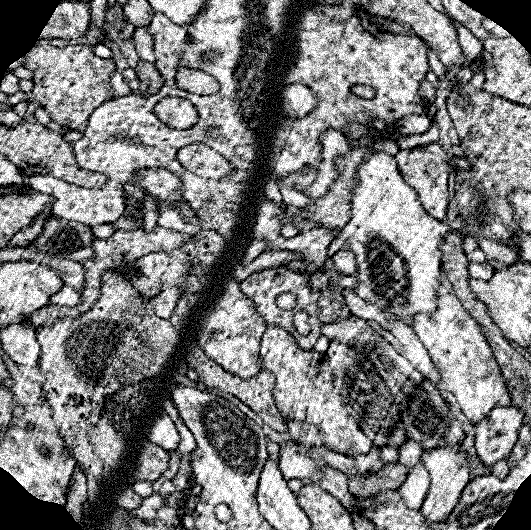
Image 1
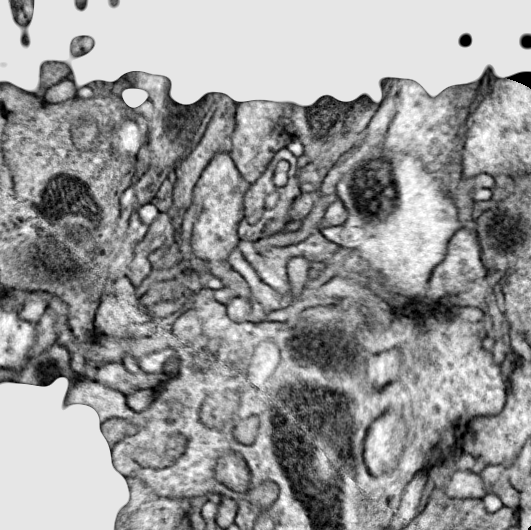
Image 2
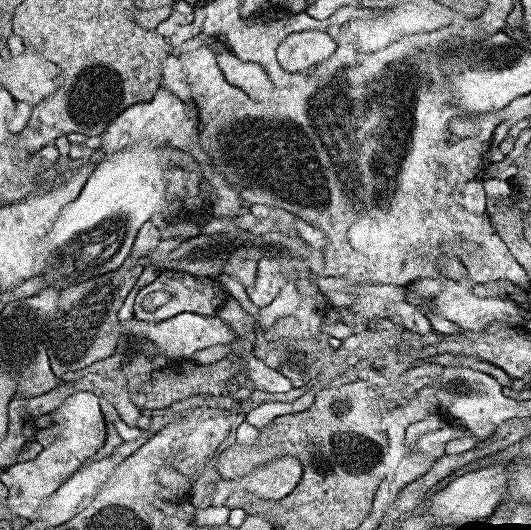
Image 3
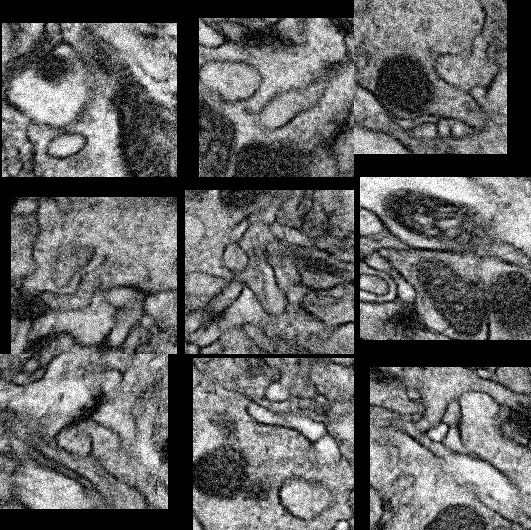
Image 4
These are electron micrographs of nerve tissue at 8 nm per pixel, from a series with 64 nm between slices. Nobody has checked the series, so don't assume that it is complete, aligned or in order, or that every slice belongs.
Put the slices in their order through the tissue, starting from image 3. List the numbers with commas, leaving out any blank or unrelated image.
3, 4, 2, 1

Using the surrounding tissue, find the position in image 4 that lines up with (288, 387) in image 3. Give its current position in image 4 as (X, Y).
(272, 396)

